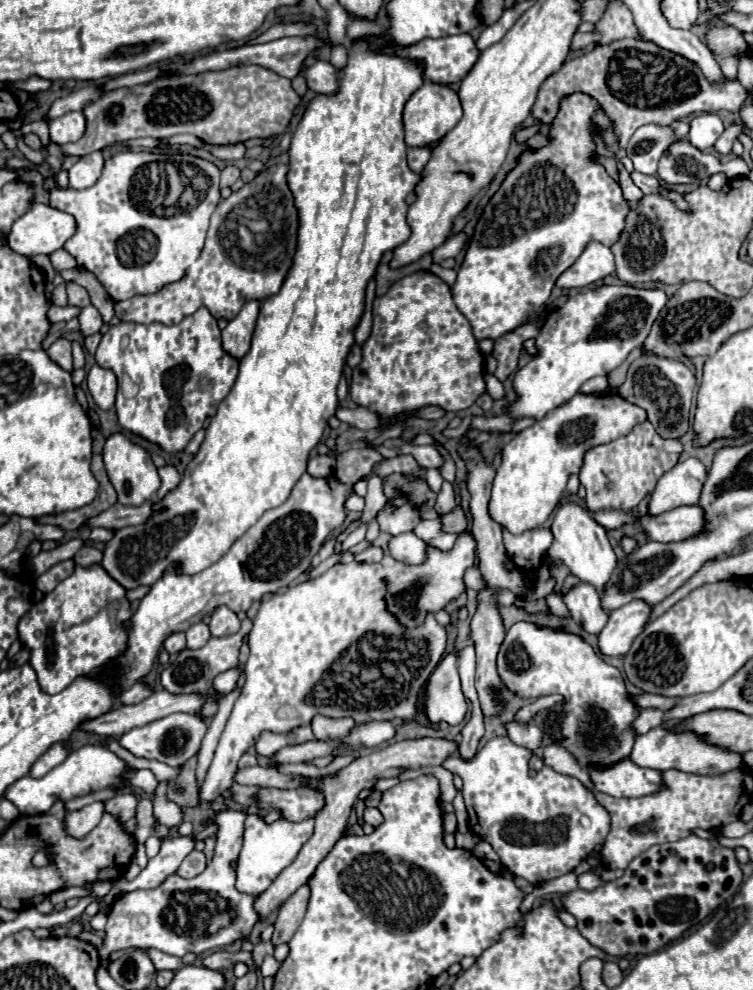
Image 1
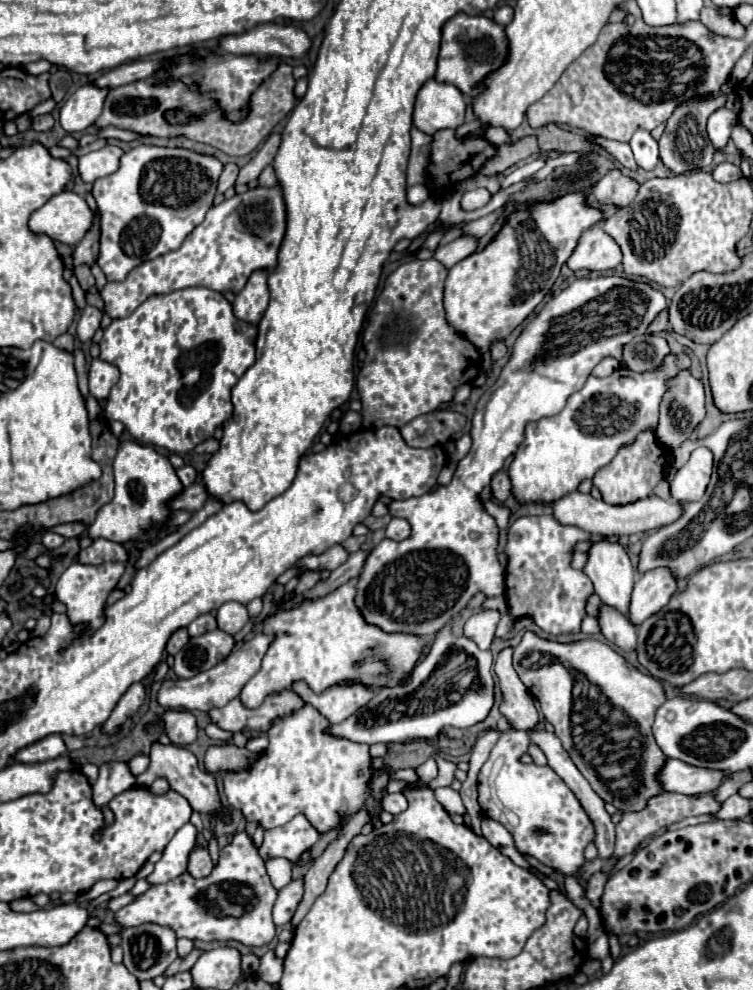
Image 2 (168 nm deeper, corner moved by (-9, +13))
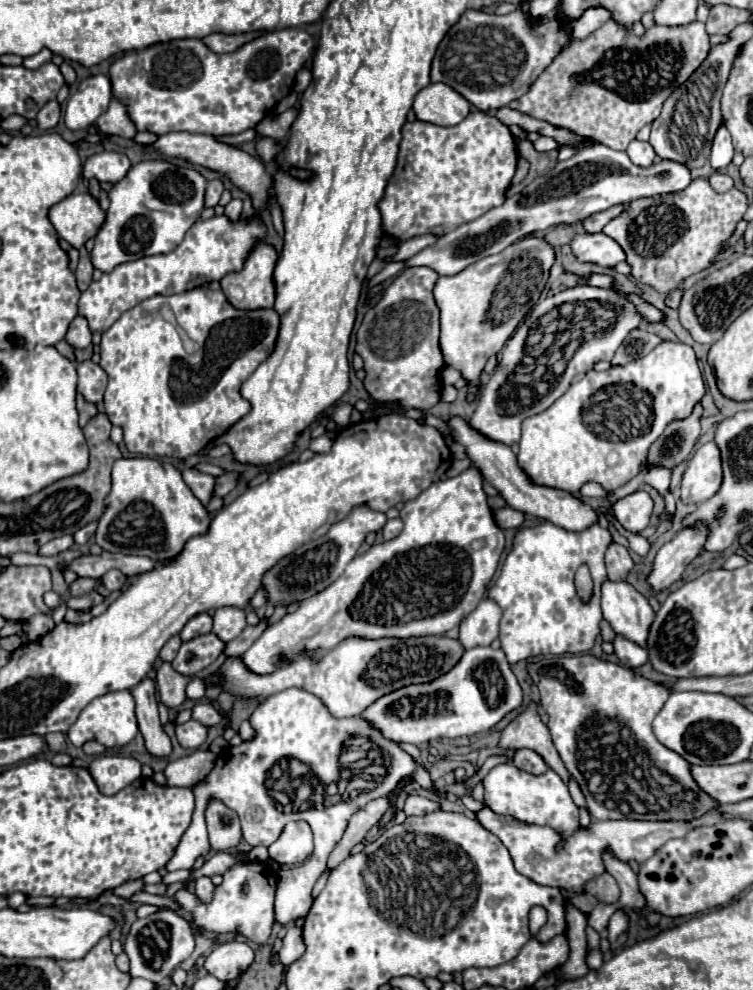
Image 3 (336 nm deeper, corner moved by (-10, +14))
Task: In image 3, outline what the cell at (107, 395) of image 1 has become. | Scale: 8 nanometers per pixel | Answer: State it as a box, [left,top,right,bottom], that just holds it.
[76,361,106,403]

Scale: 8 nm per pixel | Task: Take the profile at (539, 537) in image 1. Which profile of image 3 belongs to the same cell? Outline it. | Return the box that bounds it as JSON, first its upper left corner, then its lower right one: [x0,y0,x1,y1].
[488,521,612,663]

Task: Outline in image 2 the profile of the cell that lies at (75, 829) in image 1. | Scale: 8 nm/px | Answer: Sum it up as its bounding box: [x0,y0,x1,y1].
[93,762,135,826]

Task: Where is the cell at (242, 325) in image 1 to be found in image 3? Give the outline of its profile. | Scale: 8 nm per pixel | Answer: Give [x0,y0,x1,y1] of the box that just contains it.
[220,243,278,309]

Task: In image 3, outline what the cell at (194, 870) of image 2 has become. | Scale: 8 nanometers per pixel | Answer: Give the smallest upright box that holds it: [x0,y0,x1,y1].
[194,877,214,901]

